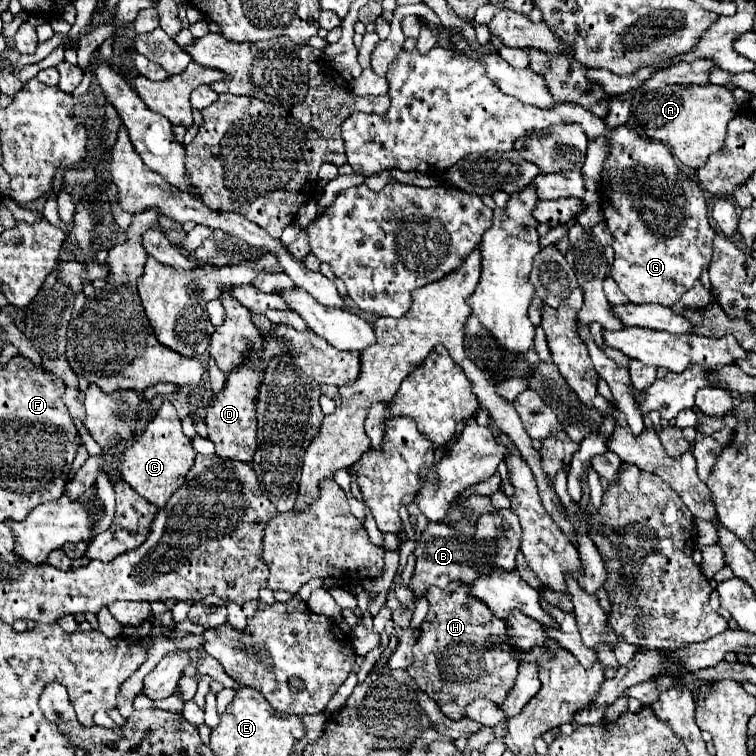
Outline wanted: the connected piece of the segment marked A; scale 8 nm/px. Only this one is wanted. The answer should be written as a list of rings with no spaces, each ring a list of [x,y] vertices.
[[[674,84],[662,90],[646,92],[636,108],[636,118],[648,138],[670,146],[684,166],[700,168],[710,154],[722,150],[726,126],[734,118],[734,112],[738,112],[738,106],[732,92],[724,86]]]

